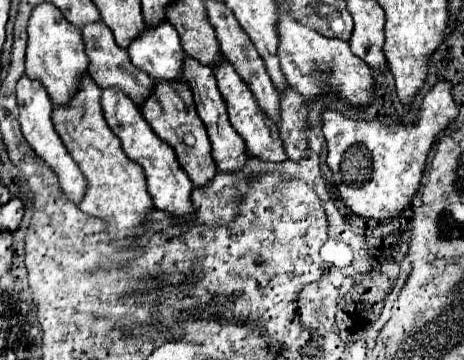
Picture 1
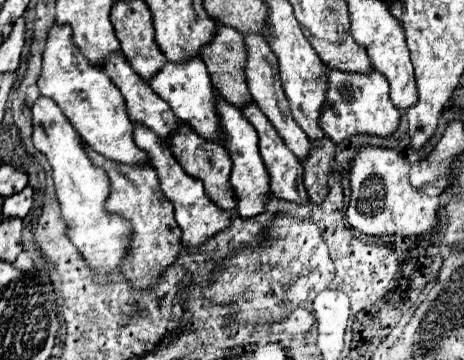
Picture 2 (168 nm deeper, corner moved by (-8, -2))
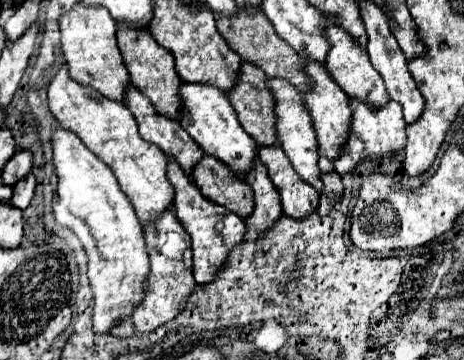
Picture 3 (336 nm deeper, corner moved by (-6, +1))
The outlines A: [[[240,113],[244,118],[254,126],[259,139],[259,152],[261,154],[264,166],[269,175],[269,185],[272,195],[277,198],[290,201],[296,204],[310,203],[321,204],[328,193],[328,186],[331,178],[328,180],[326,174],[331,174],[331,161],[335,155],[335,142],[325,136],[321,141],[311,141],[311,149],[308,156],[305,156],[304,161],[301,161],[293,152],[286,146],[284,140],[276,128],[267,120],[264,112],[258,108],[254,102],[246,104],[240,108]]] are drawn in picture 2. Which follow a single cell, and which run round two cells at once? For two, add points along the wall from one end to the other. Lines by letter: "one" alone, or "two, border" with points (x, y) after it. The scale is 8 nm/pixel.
A: two, border (301, 161), (302, 182), (309, 200)

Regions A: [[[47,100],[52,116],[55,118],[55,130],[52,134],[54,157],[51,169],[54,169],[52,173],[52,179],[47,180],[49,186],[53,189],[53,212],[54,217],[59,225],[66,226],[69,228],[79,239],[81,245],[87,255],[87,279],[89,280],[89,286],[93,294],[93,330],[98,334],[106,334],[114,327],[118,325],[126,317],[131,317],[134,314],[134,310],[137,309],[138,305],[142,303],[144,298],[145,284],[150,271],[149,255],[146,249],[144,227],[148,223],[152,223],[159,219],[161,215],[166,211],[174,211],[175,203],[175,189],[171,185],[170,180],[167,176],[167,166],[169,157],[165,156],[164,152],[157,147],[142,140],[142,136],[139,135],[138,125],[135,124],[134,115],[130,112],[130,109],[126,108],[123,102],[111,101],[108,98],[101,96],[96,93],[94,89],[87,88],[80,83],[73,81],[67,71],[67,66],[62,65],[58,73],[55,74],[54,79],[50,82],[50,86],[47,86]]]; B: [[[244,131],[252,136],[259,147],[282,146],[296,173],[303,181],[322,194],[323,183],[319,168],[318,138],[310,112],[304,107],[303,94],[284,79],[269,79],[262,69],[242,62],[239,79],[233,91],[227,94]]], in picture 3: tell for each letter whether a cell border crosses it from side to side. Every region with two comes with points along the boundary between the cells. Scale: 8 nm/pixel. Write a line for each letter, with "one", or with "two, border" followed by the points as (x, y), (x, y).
A: two, border (56, 121), (64, 128), (69, 129), (110, 169), (119, 188), (131, 203), (143, 227)
B: two, border (267, 78), (267, 87), (274, 97), (274, 123), (281, 145)

